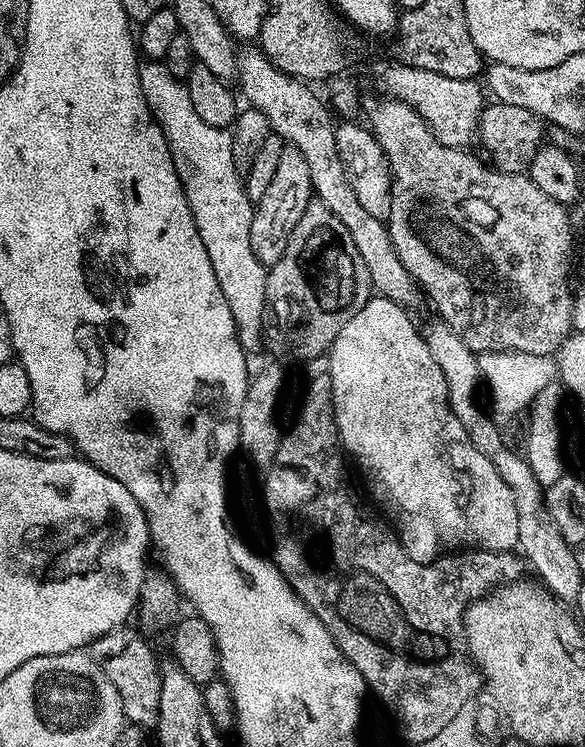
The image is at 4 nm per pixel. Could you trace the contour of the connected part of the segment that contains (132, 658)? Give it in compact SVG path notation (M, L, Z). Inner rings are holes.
M116 629L108 635L100 636L93 641L90 654L118 690L125 719L135 727L150 730L159 725L162 670L158 668L154 652L144 642L145 639L132 638L122 646L122 635L123 631Z

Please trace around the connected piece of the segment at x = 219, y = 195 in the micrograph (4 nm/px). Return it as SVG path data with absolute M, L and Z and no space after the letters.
M145 59L140 65L138 82L142 82L142 98L146 98L153 118L168 139L188 205L206 252L210 254L210 266L214 266L223 296L235 316L240 344L245 353L252 354L256 348L256 336L258 340L263 327L268 268L254 256L250 246L254 204L244 193L244 180L236 169L231 150L232 133L228 128L210 126L194 111L187 83L172 74L164 62Z

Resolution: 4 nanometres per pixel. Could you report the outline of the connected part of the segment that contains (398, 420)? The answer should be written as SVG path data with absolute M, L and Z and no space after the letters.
M379 294L373 295L366 302L366 306L362 306L358 310L358 314L354 314L354 318L350 318L350 322L346 322L346 326L342 326L338 338L327 353L326 371L332 380L332 401L340 435L340 447L351 457L357 469L361 464L364 464L362 468L368 468L366 488L372 491L373 498L396 519L394 528L399 535L400 545L406 550L406 554L410 554L410 558L414 558L414 562L431 564L432 561L440 559L441 556L451 553L453 550L511 552L518 545L518 510L514 508L514 494L510 490L510 486L506 486L506 482L502 482L502 474L498 474L498 470L494 470L494 464L486 458L486 454L482 454L478 450L478 446L474 446L474 442L470 442L462 422L458 422L448 401L446 378L442 374L438 362L434 362L430 350L424 345L421 329L419 327L416 329L415 322L404 312L407 312L405 305L396 304L393 300L388 300Z

